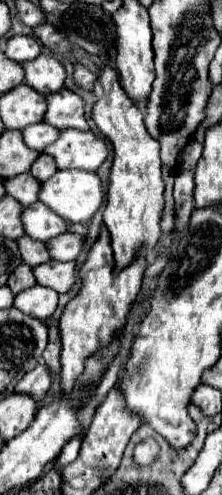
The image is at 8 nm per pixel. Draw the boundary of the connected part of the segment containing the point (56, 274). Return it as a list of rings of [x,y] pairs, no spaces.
[[[50,259],[50,263],[34,267],[34,277],[38,279],[38,285],[56,289],[58,293],[68,293],[76,283],[76,263]]]

